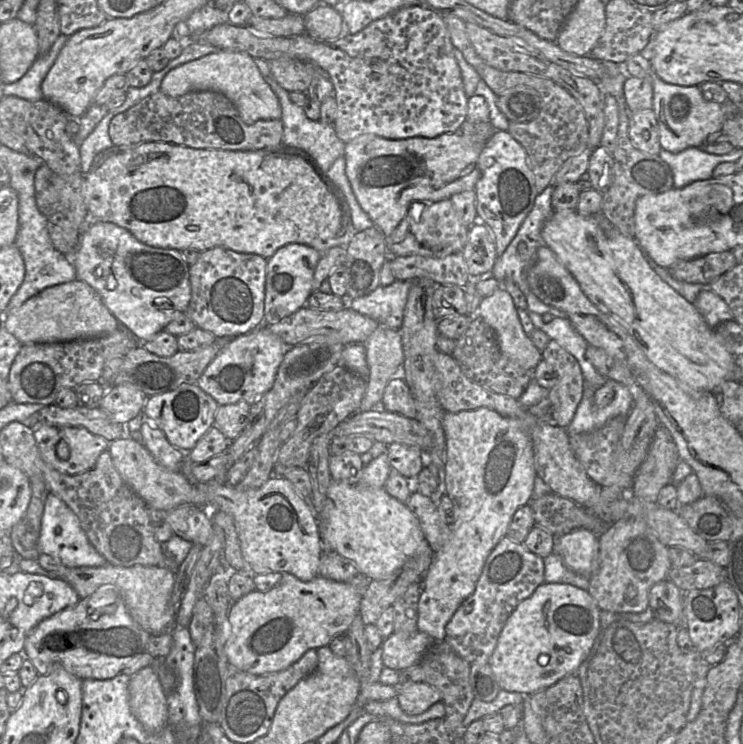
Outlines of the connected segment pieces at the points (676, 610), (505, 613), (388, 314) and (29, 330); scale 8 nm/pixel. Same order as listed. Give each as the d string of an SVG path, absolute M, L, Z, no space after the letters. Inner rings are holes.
M666 579L654 584L649 590L649 606L654 617L684 627L684 603L682 590Z
M504 536L487 557L475 590L447 623L443 642L469 664L487 664L510 614L544 582L544 559Z
M395 279L393 283L377 286L370 294L348 299L348 307L376 320L380 326L401 328L407 296L412 280Z
M75 279L45 288L4 317L3 326L22 344L99 338L119 329L119 321L87 283Z

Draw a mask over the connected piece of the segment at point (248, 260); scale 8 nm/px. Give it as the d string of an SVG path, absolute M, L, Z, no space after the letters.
M217 246L201 252L197 262L189 267L191 299L185 314L195 323L196 327L211 332L218 339L232 339L236 336L246 334L256 329L257 327L263 325L266 265L267 265L267 259L265 259L260 255L253 253L239 253L221 246Z

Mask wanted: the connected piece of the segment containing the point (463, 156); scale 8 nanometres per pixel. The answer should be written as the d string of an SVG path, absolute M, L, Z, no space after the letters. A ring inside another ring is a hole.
M444 133L432 139L412 137L399 140L364 134L345 144L345 173L359 205L374 226L387 237L404 219L414 202L434 203L450 199L456 193L474 190L480 177L478 158L484 145L466 140L459 133Z

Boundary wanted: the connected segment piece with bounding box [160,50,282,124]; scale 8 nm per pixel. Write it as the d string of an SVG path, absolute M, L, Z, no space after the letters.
M222 50L187 62L167 73L160 85L160 91L171 97L203 90L224 94L233 102L246 124L253 124L258 120L278 120L282 117L278 97L262 77L253 58L247 53Z

